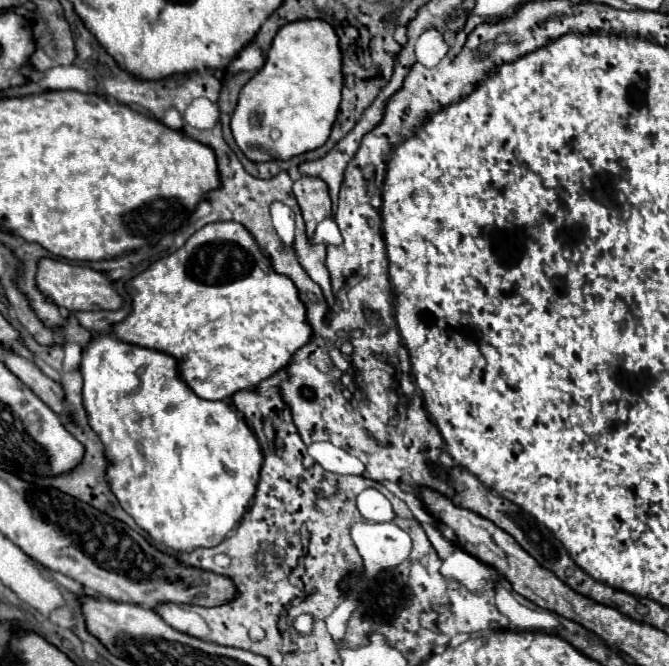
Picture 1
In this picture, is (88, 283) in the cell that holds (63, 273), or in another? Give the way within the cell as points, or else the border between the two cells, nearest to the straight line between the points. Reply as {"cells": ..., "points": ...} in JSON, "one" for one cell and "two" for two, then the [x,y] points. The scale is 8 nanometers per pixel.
{"cells":"one","points":[[77,279]]}

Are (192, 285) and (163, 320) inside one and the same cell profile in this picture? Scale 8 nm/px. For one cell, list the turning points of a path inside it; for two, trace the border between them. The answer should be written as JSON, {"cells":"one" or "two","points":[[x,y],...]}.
{"cells":"one","points":[[177,302]]}

